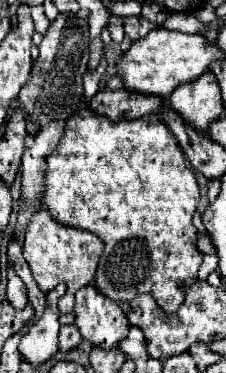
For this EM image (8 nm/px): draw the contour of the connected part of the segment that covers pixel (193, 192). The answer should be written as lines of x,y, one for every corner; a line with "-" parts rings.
102,60
97,68
83,76
86,110
68,120
64,138
58,148
48,154
48,192
44,194
44,204
48,212
64,226
90,230
106,244
102,256
104,262
98,264
94,280
100,292
114,302
132,300
134,296
150,292
166,312
176,312
184,302
186,290
196,282
196,272
202,264
202,252
196,246
198,230
192,224
200,202
200,186
180,144
158,114
110,122
88,110
105,70
106,60

